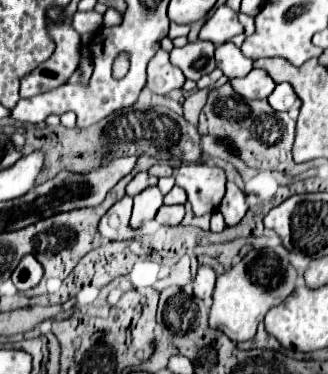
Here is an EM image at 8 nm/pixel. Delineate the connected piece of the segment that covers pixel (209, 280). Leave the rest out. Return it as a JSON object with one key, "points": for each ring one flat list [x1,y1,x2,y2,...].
{"points":[[200,266,194,278,194,294,200,300,210,300,212,298,212,290,214,290,214,282,216,282,216,272,210,266]]}

